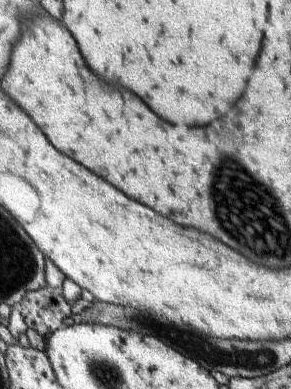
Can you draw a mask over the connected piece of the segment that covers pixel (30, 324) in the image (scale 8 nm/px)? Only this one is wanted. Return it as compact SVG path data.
M44 288L24 295L19 306L27 328L33 328L46 340L64 326L64 318L74 313L71 305L62 295L52 294Z

